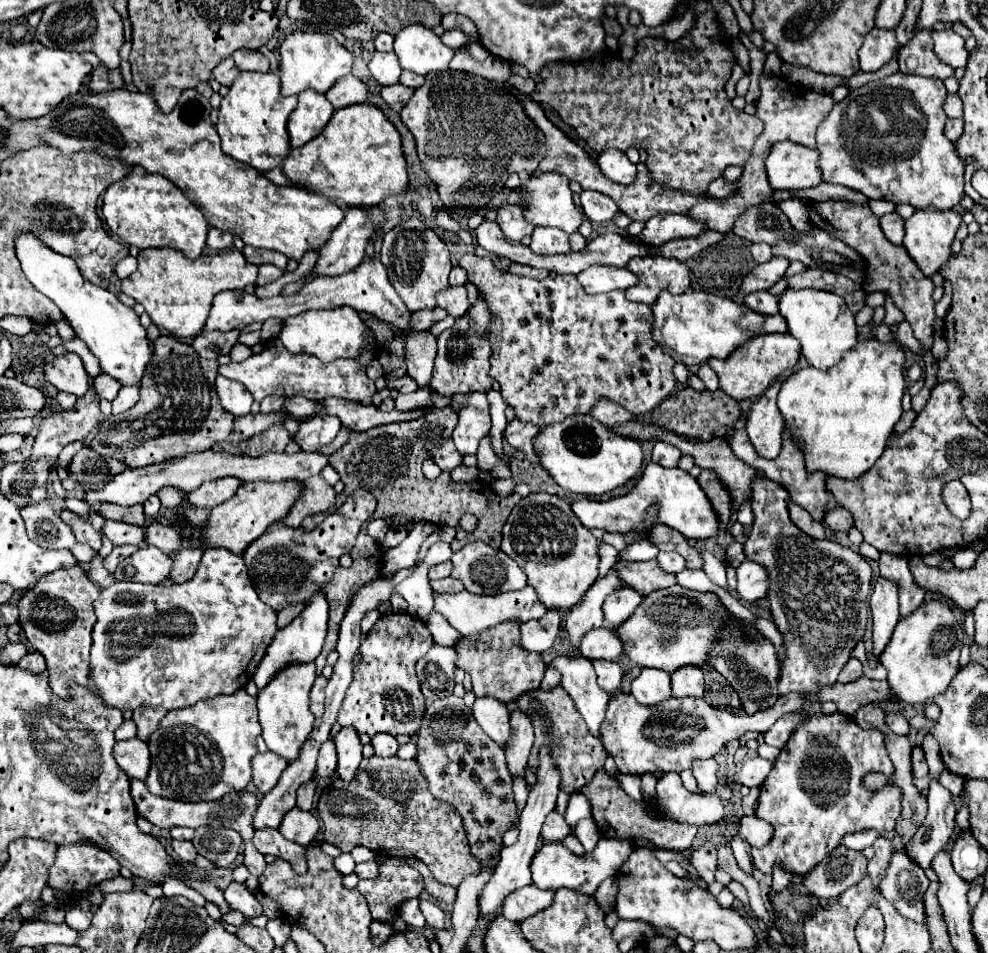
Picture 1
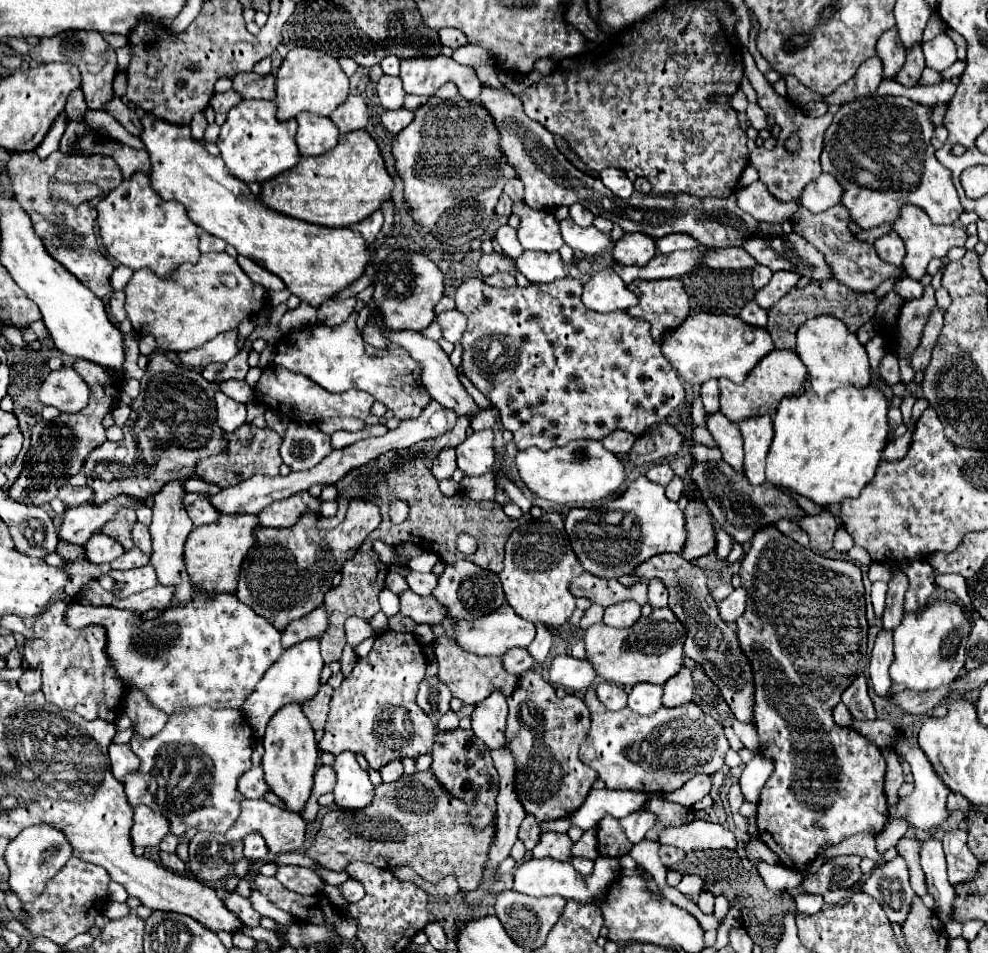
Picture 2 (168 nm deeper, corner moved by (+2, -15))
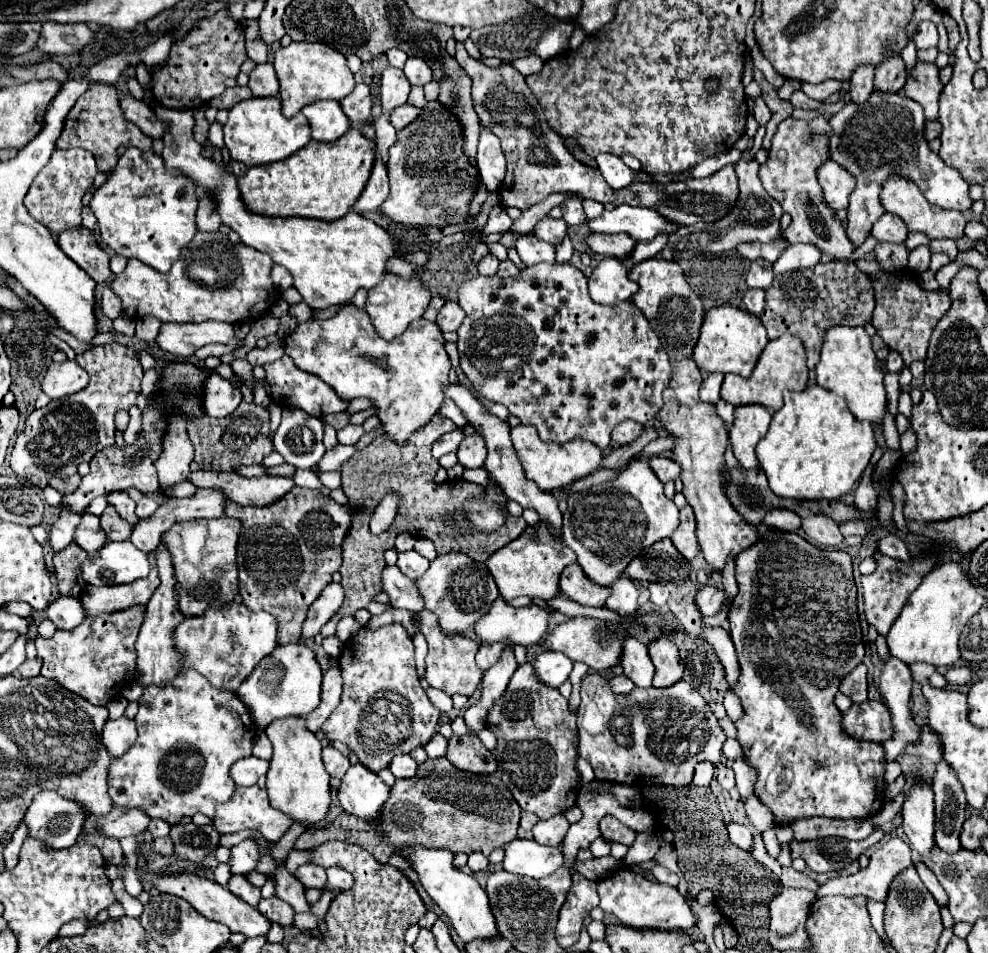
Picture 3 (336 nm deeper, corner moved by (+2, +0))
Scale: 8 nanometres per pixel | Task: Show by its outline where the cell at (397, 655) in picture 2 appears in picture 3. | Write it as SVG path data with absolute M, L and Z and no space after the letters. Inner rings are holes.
M387 624L377 630L363 626L355 638L347 640L341 656L337 658L341 676L343 676L343 696L341 704L333 710L333 714L323 724L323 734L333 742L339 740L349 746L351 752L357 754L359 762L379 774L387 768L397 754L409 754L411 750L425 746L433 734L437 732L437 724L441 712L431 704L425 690L419 684L415 660L413 660L413 640L407 636L407 630L401 624Z

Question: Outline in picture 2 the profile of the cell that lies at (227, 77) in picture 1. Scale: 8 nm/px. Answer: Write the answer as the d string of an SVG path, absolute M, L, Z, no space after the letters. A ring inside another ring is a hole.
M227 91L227 93L217 93L217 95L213 95L213 99L211 99L211 107L215 109L215 111L221 111L221 113L227 113L235 103L239 103L241 101L241 95L237 93L237 91Z

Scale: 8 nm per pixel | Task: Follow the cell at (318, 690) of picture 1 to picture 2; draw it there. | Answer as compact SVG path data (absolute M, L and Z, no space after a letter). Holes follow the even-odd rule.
M321 685L317 695L313 699L309 699L307 703L303 703L303 713L309 717L309 721L311 721L313 729L315 729L315 741L319 741L321 735L323 735L331 695L333 695L333 689L329 685Z

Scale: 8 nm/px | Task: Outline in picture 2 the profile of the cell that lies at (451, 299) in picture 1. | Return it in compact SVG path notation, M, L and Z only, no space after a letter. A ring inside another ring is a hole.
M457 309L453 311L445 311L437 317L437 323L443 329L443 337L451 343L457 343L465 331L465 315L459 313Z

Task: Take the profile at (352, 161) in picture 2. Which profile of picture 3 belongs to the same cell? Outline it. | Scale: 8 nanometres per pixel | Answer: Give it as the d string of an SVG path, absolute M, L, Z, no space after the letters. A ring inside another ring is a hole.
M351 128L343 140L335 140L335 144L323 144L311 140L307 148L295 152L287 160L279 164L267 164L267 168L249 168L239 180L239 194L247 208L255 214L263 216L281 216L281 218L315 218L315 220L337 220L345 216L359 192L363 192L363 184L367 184L367 176L371 176L375 160L375 144L367 140L359 130Z

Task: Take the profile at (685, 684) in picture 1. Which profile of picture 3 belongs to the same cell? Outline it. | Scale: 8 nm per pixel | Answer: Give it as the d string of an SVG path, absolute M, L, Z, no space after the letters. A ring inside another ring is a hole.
M661 636L659 640L647 644L647 652L655 666L655 676L653 676L655 688L671 686L683 678L685 666L679 660L679 650L667 636Z

